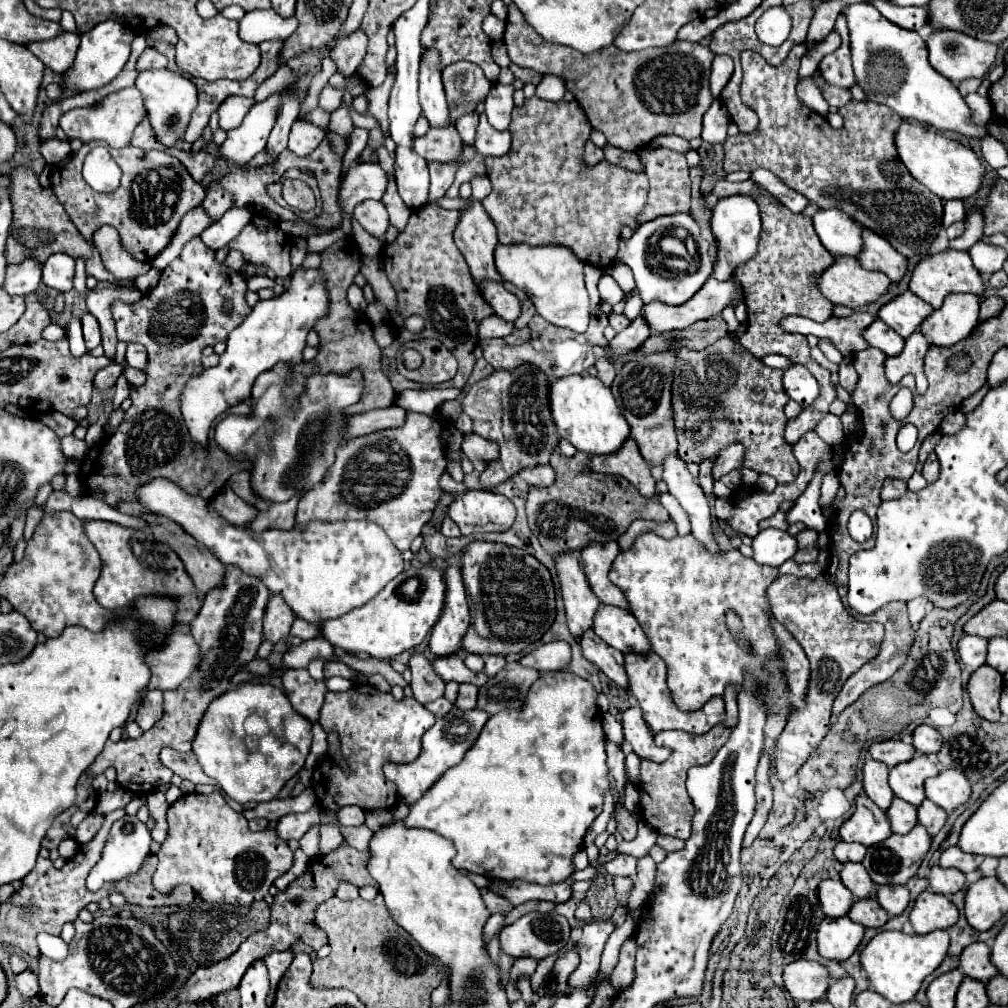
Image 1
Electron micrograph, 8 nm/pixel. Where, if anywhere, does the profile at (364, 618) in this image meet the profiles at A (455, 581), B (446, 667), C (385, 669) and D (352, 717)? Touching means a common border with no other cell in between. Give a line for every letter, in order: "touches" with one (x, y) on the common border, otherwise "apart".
A: touches (443, 601)
B: apart
C: touches (379, 659)
D: apart

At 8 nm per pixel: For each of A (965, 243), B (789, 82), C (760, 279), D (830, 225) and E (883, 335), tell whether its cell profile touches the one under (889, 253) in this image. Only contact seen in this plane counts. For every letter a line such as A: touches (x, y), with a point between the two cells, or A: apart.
A: apart
B: touches (885, 239)
C: apart
D: touches (862, 242)
E: apart

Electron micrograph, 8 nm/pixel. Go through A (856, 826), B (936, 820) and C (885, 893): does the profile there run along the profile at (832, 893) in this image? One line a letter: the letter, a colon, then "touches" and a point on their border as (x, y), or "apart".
A: apart
B: apart
C: apart

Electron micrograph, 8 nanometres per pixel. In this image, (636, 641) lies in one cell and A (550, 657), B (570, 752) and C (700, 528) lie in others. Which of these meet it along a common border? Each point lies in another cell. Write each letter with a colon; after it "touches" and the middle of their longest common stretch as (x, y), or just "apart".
A: apart
B: apart
C: apart

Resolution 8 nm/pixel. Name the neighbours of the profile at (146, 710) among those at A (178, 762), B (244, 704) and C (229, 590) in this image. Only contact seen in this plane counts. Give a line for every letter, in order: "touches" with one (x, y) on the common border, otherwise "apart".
A: apart
B: apart
C: touches (162, 713)

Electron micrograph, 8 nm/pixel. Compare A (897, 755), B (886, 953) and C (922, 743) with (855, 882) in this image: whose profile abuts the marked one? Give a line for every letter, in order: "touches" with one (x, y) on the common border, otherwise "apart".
A: apart
B: apart
C: apart

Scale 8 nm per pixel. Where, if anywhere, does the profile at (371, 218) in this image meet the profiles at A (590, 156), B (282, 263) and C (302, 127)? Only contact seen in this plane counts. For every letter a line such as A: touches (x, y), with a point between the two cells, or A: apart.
A: apart
B: apart
C: apart

